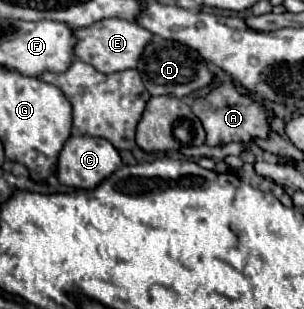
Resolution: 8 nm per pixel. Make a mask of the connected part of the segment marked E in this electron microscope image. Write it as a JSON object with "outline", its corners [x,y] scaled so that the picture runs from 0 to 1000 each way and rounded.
{"outline":[[[398,58],[326,65],[319,78],[306,78],[293,91],[247,97],[247,110],[260,123],[260,142],[247,149],[253,188],[299,207],[326,233],[398,233],[398,227],[451,220],[464,168],[477,168],[477,155],[490,149],[490,129],[503,123],[503,110],[490,97],[451,84],[444,71],[398,65]]]}

